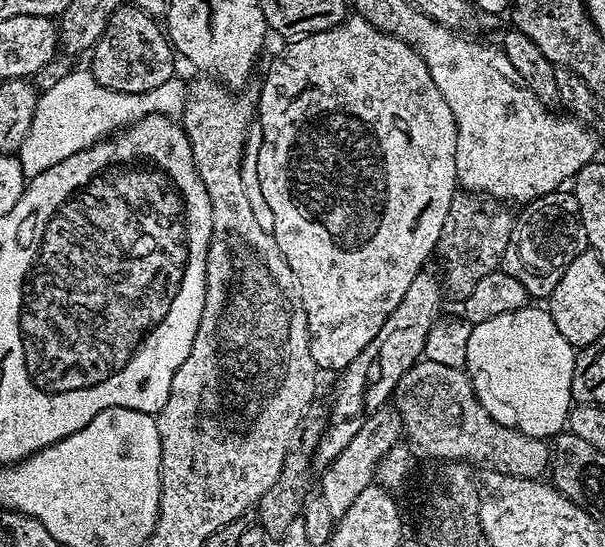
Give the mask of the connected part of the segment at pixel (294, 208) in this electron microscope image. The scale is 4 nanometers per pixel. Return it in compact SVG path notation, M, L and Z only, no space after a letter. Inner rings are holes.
M348 16L343 19L341 24L329 28L325 32L305 34L302 37L288 41L286 45L287 47L272 60L271 67L268 68L267 75L263 78L263 87L257 90L257 130L259 126L259 134L263 139L260 140L259 151L255 154L253 176L261 184L261 196L265 196L265 204L269 204L269 209L273 211L273 228L271 233L274 234L277 240L277 248L281 248L281 256L285 256L289 268L293 268L295 279L299 285L299 295L303 301L305 316L307 317L309 348L311 349L311 355L316 367L320 371L332 370L332 372L338 372L345 369L349 364L353 364L353 360L361 352L361 348L365 348L365 344L369 344L369 340L373 340L373 336L377 336L377 332L381 332L381 324L385 324L385 320L389 320L389 315L393 313L393 308L397 308L397 304L401 304L409 284L413 284L413 276L417 276L422 272L428 265L427 257L430 254L432 257L436 253L439 237L441 236L441 228L445 224L445 216L449 216L449 204L453 200L455 193L457 193L457 183L459 180L457 176L457 124L449 104L445 104L445 96L441 96L441 88L437 88L437 84L433 84L433 76L429 76L429 68L420 54L412 46L402 42L400 38L395 38L392 34L381 33L376 26L369 24L369 20L358 16Z

